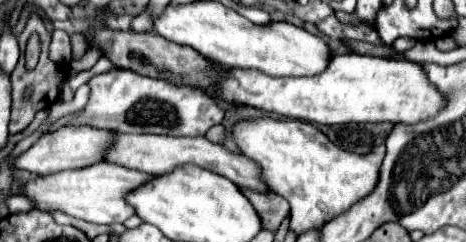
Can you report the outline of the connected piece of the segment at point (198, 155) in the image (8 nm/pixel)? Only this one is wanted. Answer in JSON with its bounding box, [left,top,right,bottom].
[107,134,269,194]

